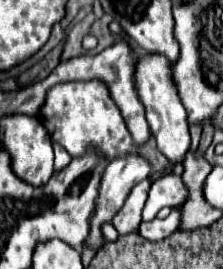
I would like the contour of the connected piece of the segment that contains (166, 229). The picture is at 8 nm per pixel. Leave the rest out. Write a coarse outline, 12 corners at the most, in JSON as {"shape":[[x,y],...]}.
{"shape":[[181,208],[139,226],[149,240],[163,240],[181,226]]}

